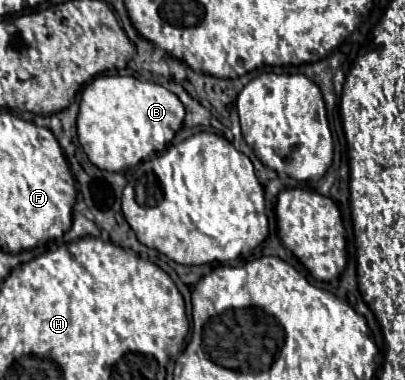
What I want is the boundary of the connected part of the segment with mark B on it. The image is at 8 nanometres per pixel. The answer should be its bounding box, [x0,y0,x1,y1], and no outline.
[78,76,184,172]

